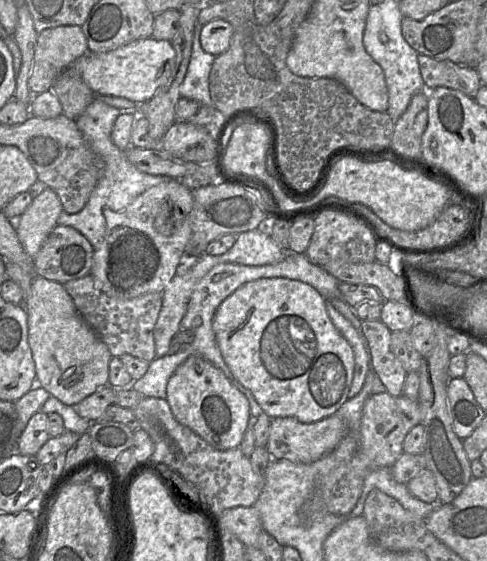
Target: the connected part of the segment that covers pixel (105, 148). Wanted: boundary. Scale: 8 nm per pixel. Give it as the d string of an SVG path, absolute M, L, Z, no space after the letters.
M95 97L94 101L85 109L85 111L75 120L78 129L84 136L84 139L91 151L100 157L104 163L104 169L93 192L91 193L84 208L75 214L68 214L64 211L57 220L57 225L70 226L79 231L90 242L93 249L97 249L103 241L106 233L106 224L113 215L104 212L121 212L135 198L151 187L169 181L168 176L150 175L138 171L127 159L125 151L120 150L111 139L111 132L115 120L121 111L104 103L100 97Z

